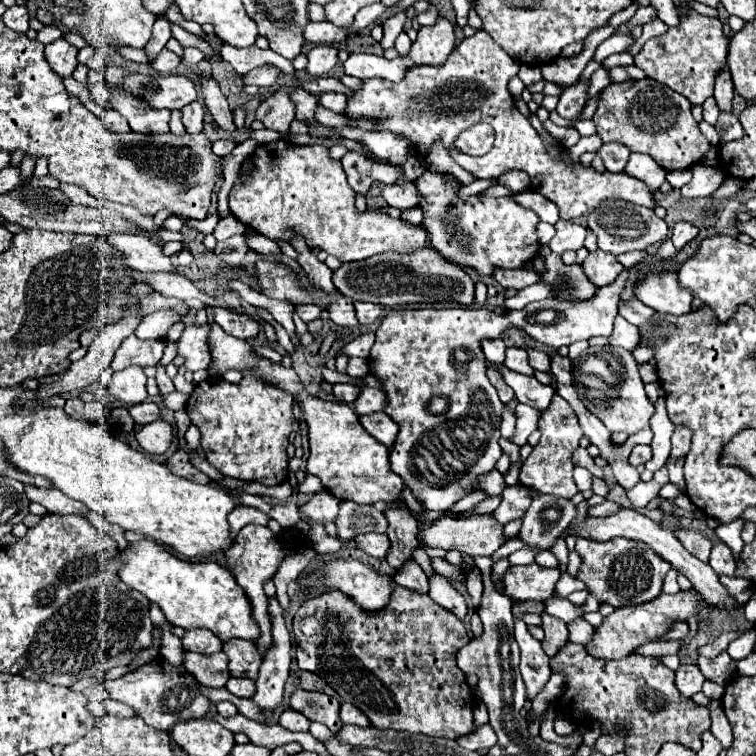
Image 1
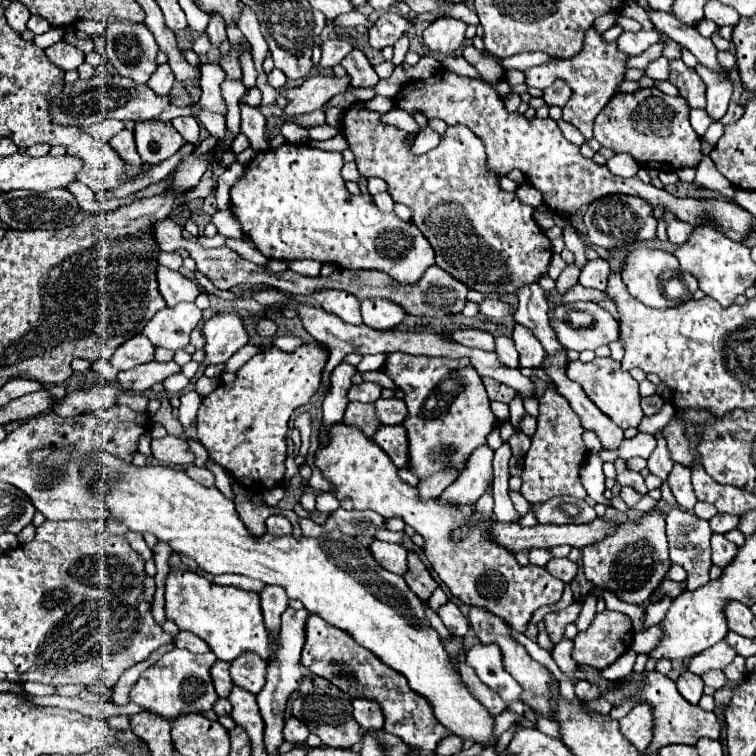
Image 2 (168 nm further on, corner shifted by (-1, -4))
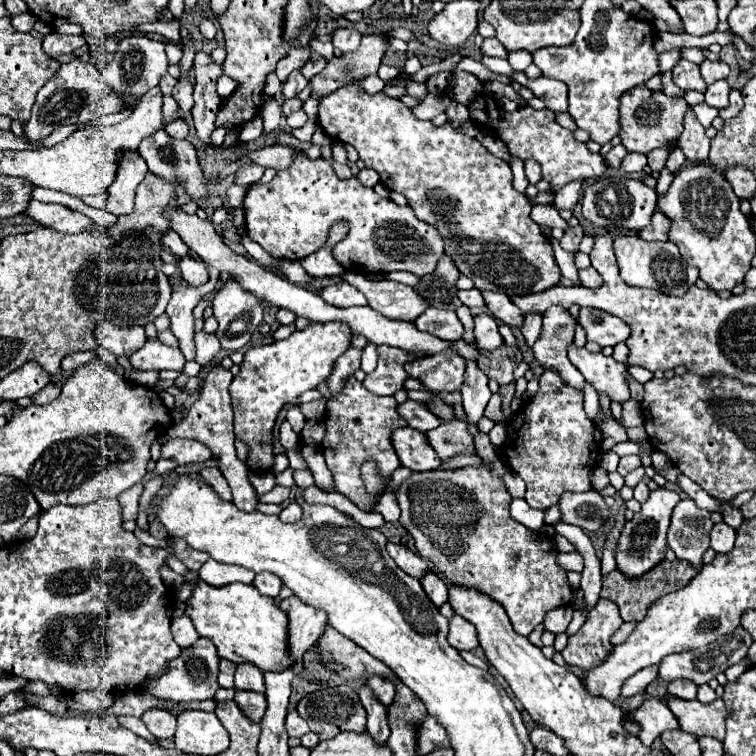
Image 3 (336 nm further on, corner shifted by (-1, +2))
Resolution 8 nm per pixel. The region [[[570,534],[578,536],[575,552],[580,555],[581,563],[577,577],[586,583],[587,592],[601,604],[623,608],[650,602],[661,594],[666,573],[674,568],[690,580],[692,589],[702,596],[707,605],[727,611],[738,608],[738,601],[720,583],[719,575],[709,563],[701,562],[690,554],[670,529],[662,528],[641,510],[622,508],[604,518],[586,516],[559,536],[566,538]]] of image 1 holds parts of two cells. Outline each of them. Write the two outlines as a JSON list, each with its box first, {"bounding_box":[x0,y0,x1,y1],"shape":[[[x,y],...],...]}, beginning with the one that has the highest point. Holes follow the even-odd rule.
[{"bounding_box":[559,508,738,611],"shape":[[[622,508],[615,514],[604,516],[604,518],[586,516],[582,522],[570,526],[570,528],[564,530],[559,536],[566,538],[566,536],[570,536],[570,534],[575,534],[578,536],[578,539],[584,538],[596,542],[608,542],[616,537],[643,542],[650,546],[653,553],[659,554],[659,557],[669,562],[672,568],[684,574],[684,576],[690,580],[692,589],[696,590],[696,592],[702,596],[703,601],[706,601],[707,605],[727,611],[736,610],[738,608],[738,601],[734,600],[733,595],[727,592],[726,588],[720,583],[719,575],[709,566],[709,563],[701,562],[696,556],[690,554],[690,552],[682,546],[678,538],[675,538],[670,529],[662,528],[662,526],[648,518],[647,514],[642,513],[641,510]]]},{"bounding_box":[575,537,672,608],"shape":[[[616,537],[612,541],[596,542],[580,538],[575,546],[575,552],[581,558],[577,577],[586,583],[589,594],[601,604],[606,603],[614,608],[644,604],[656,599],[661,594],[666,573],[672,568],[669,562],[640,541]]]}]

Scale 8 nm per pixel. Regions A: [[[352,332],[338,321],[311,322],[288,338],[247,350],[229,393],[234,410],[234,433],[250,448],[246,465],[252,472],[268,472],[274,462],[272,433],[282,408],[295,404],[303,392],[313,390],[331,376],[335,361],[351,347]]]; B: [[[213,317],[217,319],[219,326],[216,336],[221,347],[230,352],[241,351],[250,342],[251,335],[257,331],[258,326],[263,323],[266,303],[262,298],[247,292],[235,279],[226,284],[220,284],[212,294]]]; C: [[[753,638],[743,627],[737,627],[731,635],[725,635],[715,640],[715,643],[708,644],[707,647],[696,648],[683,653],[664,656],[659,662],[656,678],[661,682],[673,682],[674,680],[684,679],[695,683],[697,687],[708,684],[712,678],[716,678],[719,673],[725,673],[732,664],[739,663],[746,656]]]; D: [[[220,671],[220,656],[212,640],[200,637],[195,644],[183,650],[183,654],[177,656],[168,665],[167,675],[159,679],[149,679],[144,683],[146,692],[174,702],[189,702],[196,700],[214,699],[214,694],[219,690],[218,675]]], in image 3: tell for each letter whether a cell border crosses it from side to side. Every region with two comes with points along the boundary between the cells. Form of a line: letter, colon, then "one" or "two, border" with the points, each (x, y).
A: one
B: one
C: one
D: one

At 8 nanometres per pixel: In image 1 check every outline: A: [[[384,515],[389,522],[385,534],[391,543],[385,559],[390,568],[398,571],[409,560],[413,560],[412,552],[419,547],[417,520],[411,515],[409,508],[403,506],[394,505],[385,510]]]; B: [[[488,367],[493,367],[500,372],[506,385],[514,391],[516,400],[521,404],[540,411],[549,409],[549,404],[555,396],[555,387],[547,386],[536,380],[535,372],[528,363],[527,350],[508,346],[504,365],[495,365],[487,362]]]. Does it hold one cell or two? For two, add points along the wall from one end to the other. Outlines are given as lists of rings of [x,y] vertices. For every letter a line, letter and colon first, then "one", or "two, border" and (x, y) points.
A: one
B: two, border (504, 365), (520, 373), (532, 375)

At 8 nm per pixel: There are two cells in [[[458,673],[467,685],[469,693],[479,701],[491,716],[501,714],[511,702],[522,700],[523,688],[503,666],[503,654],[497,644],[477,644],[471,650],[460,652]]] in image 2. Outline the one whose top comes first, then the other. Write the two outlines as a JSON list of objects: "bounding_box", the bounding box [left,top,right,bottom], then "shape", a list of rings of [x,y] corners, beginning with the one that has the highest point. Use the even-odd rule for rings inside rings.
[{"bounding_box":[464,644,523,707],"shape":[[[477,644],[464,652],[464,665],[475,673],[478,680],[503,699],[508,707],[511,702],[522,700],[523,688],[503,666],[503,654],[497,644]]]},{"bounding_box":[457,650,507,717],"shape":[[[463,650],[460,652],[459,658],[461,663],[457,668],[458,673],[460,673],[463,683],[467,685],[469,693],[472,694],[473,698],[479,701],[479,703],[482,704],[482,706],[486,708],[487,712],[489,712],[493,717],[501,714],[505,709],[507,709],[506,705],[504,705],[503,699],[501,699],[500,696],[493,692],[493,690],[488,686],[484,686],[484,684],[477,679],[472,669],[467,665],[464,665]]]}]

